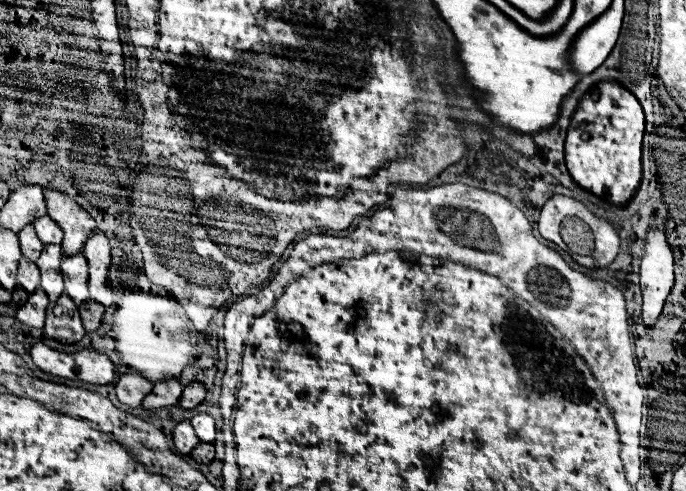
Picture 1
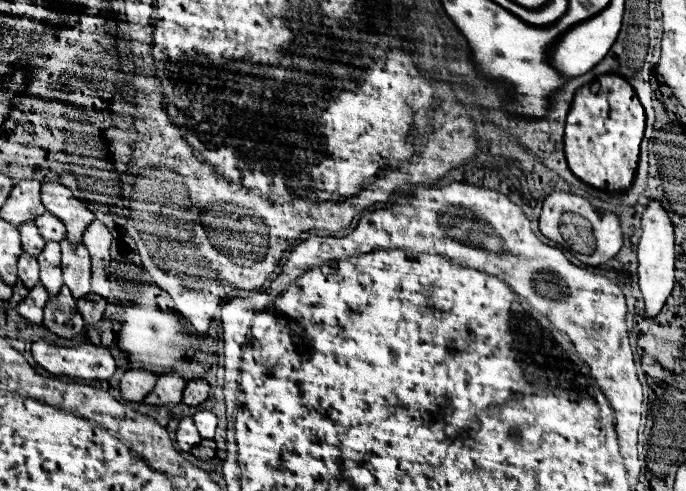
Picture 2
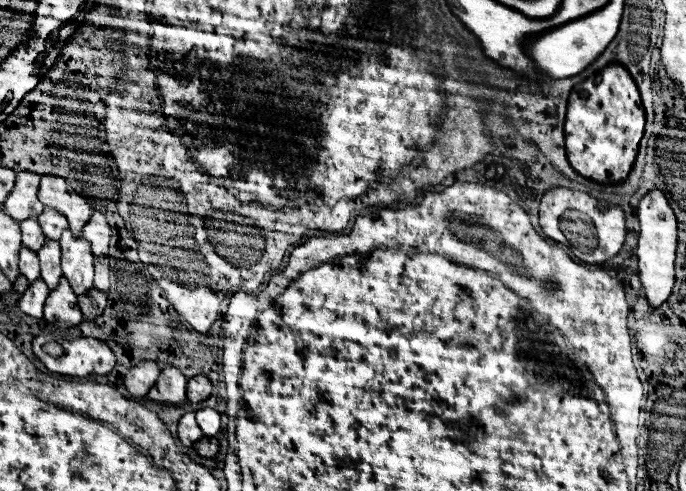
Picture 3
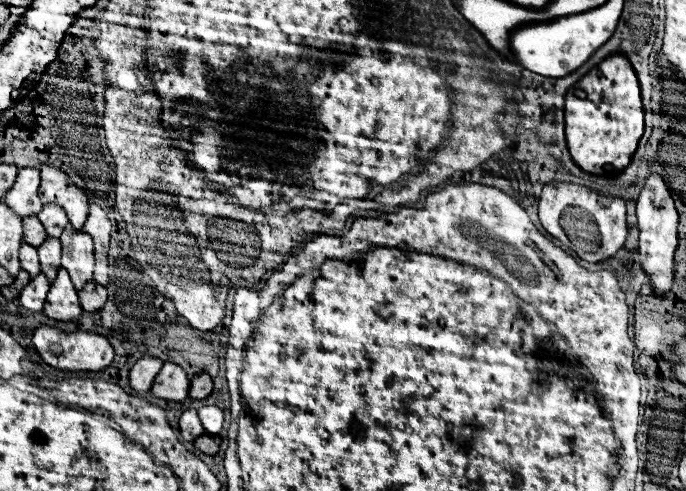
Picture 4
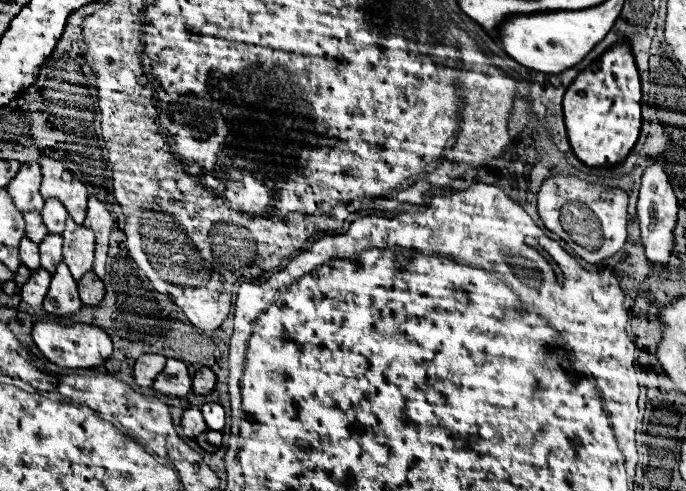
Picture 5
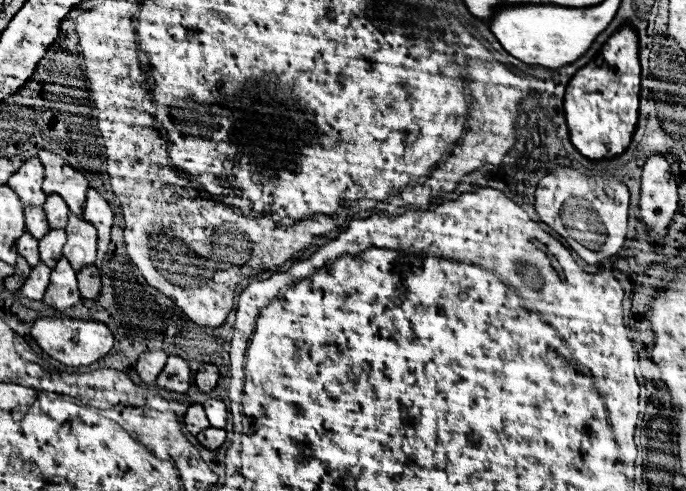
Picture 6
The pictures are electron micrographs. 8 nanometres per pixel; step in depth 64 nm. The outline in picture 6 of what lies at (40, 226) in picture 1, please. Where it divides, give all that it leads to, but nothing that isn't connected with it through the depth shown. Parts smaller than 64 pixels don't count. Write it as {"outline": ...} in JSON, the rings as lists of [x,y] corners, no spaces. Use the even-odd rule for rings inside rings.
{"outline":[[[50,194],[46,198],[44,210],[46,210],[46,216],[48,216],[50,228],[64,228],[66,226],[70,210],[68,210],[68,204],[58,194]]]}

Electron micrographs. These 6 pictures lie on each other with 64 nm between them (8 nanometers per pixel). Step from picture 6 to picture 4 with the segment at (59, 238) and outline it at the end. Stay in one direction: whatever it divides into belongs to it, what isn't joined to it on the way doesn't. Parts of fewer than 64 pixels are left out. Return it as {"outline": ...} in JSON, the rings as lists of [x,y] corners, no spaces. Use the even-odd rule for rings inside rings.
{"outline":[[[46,238],[44,244],[38,248],[38,254],[40,254],[42,272],[48,276],[50,282],[54,282],[58,268],[60,268],[60,240],[58,238]]]}

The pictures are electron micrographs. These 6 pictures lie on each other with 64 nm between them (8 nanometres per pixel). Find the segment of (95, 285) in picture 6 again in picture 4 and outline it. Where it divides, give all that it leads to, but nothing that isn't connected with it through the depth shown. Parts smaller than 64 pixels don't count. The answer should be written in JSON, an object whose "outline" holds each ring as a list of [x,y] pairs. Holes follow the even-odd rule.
{"outline":[[[86,282],[86,286],[78,292],[80,304],[86,312],[98,312],[106,302],[106,288],[96,282]]]}

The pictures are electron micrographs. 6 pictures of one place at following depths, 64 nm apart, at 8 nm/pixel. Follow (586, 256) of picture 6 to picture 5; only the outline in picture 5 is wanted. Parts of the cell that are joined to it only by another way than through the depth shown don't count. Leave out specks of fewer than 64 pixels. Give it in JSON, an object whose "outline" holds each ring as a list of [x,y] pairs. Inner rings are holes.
{"outline":[[[556,174],[548,180],[542,182],[540,186],[540,192],[538,192],[538,214],[544,222],[544,226],[552,232],[556,232],[560,238],[566,236],[566,232],[562,230],[560,226],[560,208],[568,202],[568,200],[576,200],[576,202],[582,202],[586,204],[594,214],[596,218],[600,220],[600,226],[602,226],[602,234],[604,234],[604,244],[590,252],[574,242],[570,242],[570,246],[574,248],[574,252],[584,258],[586,262],[590,264],[596,264],[596,262],[602,262],[606,258],[610,258],[612,254],[616,254],[624,242],[626,242],[626,222],[628,222],[628,214],[626,214],[626,206],[628,206],[628,194],[622,190],[622,188],[610,188],[610,186],[602,186],[602,184],[592,184],[592,182],[586,182],[586,180],[580,180],[576,176],[562,176],[562,174]]]}

